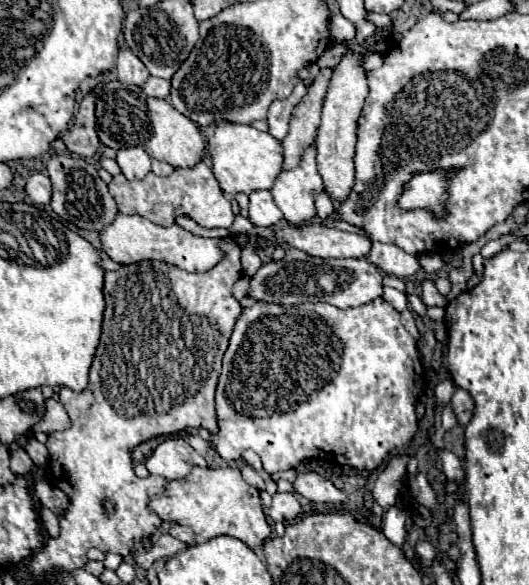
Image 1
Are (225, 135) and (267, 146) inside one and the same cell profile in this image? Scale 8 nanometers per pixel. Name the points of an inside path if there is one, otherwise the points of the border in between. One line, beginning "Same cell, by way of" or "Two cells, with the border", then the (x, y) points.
Same cell, by way of (233, 138)

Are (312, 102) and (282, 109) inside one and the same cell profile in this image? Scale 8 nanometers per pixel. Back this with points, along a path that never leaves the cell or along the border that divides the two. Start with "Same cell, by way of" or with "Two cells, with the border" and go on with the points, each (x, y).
Two cells, with the border (280, 141), (288, 133), (290, 118), (294, 108), (309, 92), (313, 80)

